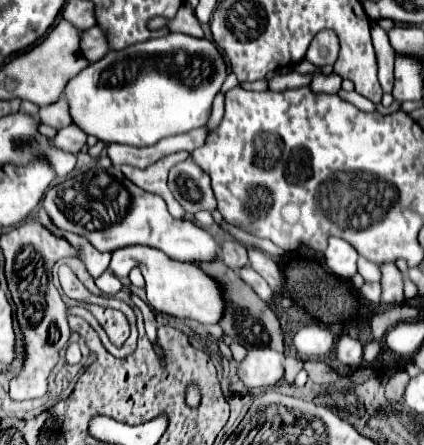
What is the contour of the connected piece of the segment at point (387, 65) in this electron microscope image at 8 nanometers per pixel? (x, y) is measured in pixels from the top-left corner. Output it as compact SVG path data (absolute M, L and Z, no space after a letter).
M376 23L372 25L372 41L378 57L378 79L384 89L384 93L392 93L394 87L394 49L388 41L388 35L384 29L380 29Z

